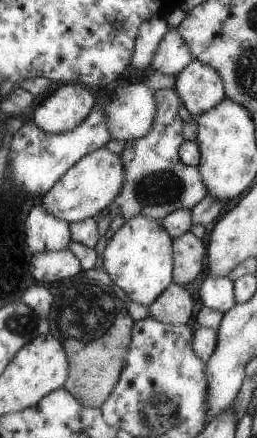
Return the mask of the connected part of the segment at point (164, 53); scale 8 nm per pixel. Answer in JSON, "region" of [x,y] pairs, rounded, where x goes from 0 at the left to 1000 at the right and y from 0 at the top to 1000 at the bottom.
{"region":[[[665,64],[630,82],[584,151],[607,164],[654,174],[689,174],[755,135],[685,64]]]}

